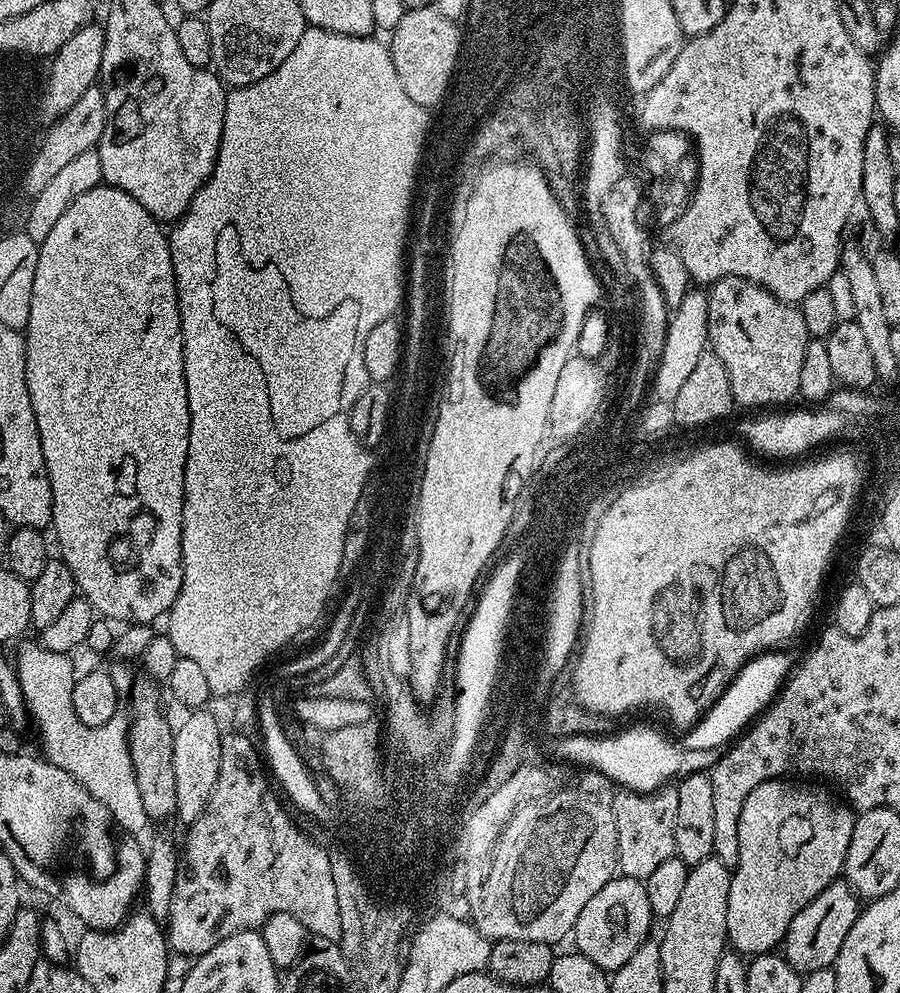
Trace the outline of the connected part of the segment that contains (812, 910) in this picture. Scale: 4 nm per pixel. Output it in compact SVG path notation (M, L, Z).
M843 878L835 880L802 910L798 910L798 914L794 914L782 941L784 961L801 974L833 967L838 950L842 950L842 942L846 942L846 934L850 934L850 926L854 926L860 916L861 907L861 897L852 891L848 881Z

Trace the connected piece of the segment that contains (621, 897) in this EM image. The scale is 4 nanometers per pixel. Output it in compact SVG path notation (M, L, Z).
M617 875L586 906L582 914L578 914L578 922L574 929L576 936L575 951L581 952L590 962L594 962L605 972L617 972L642 946L644 940L649 939L648 932L654 925L654 917L650 910L650 898L646 898L646 890L639 880L631 880L629 876Z

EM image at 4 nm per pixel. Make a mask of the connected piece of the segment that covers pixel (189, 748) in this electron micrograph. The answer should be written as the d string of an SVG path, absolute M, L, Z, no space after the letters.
M192 710L174 732L175 780L178 782L176 816L184 826L194 823L206 810L218 782L218 762L222 762L222 725L211 710Z

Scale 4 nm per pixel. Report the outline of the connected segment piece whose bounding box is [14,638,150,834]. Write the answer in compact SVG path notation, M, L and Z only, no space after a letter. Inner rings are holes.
M35 639L19 641L14 663L18 682L22 686L24 701L28 703L29 717L36 720L40 731L40 744L44 747L43 759L69 772L84 789L94 797L126 831L140 834L150 824L146 810L142 810L142 798L138 798L138 782L134 778L134 766L128 753L129 721L118 714L106 722L106 726L86 726L74 714L72 686L74 671L67 655L52 652Z

